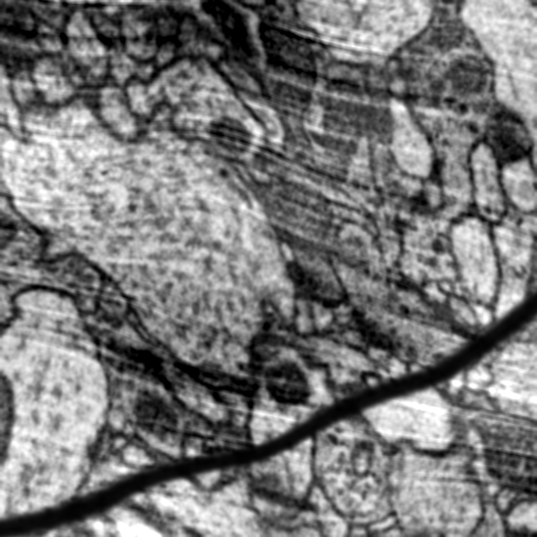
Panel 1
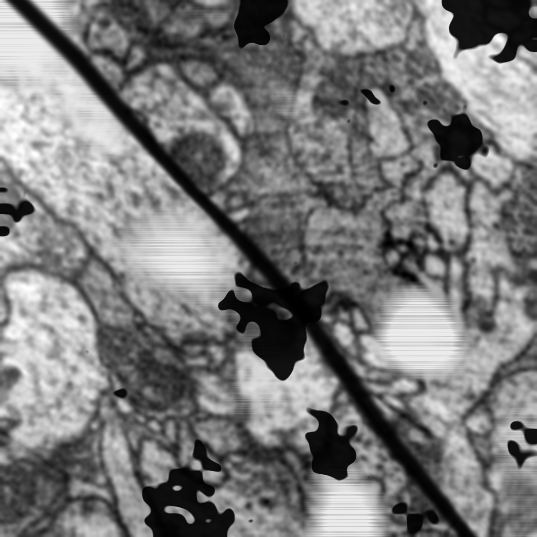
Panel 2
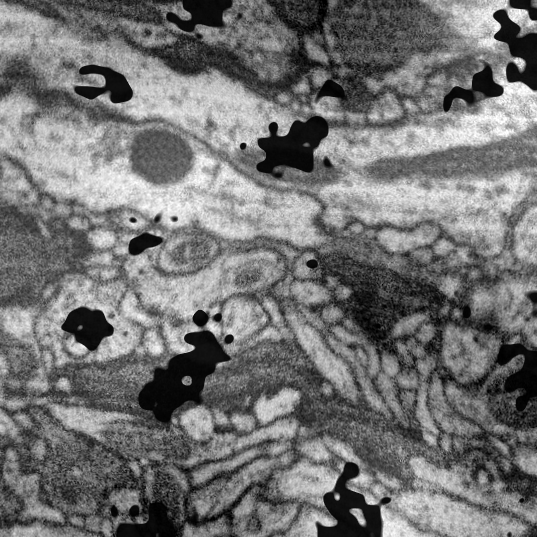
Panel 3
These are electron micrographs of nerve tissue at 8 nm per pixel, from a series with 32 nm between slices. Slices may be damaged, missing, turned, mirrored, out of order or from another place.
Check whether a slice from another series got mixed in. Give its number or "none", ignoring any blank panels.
3

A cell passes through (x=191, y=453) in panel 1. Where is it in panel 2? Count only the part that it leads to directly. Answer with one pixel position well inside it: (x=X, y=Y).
(x=171, y=427)

